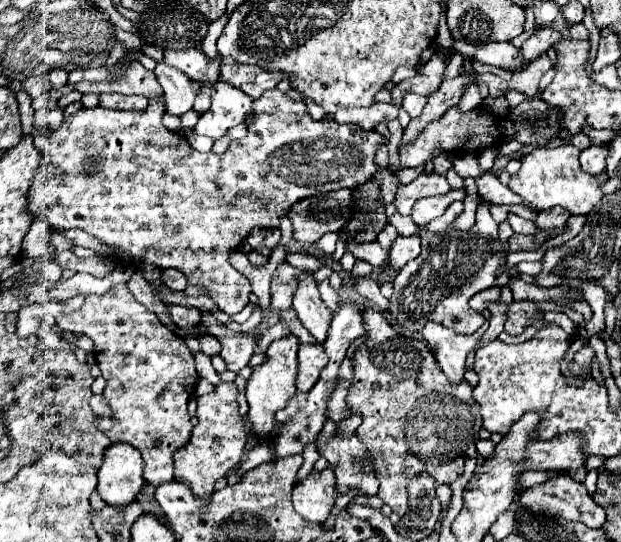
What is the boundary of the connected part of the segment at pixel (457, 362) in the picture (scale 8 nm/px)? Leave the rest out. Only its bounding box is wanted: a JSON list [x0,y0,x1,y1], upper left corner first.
[422,310,491,384]

